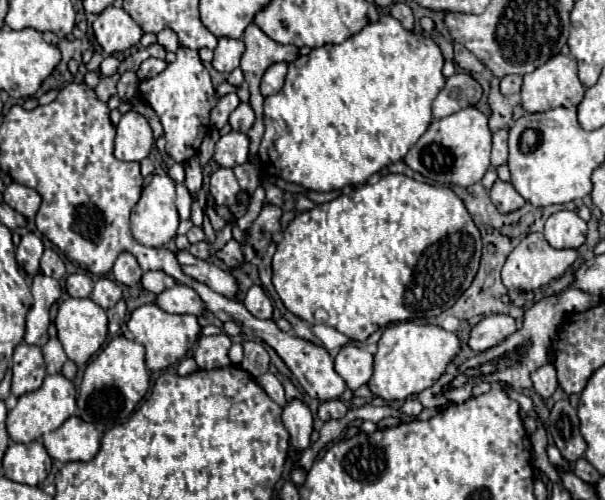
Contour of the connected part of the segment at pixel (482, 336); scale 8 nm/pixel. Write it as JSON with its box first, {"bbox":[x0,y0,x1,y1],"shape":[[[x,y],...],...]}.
{"bbox":[469,314,517,352],"shape":[[[493,314],[483,318],[473,330],[471,330],[471,340],[469,346],[473,352],[485,352],[493,346],[497,346],[497,342],[503,342],[505,338],[509,338],[509,334],[517,332],[517,322],[513,316],[509,314]]]}

